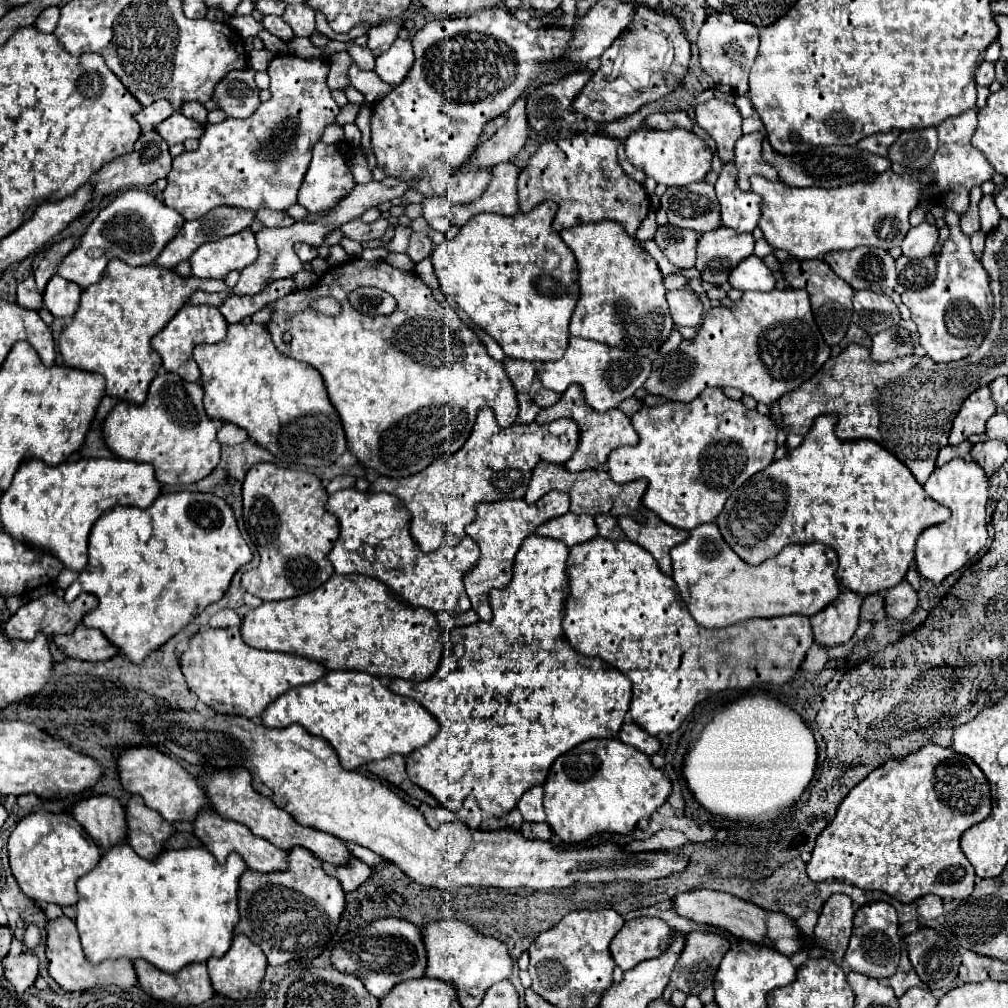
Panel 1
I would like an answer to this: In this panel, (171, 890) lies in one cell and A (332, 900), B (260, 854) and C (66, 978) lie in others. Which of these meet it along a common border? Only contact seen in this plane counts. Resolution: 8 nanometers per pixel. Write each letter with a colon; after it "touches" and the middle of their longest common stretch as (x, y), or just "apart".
A: touches (237, 900)
B: touches (226, 857)
C: touches (86, 956)

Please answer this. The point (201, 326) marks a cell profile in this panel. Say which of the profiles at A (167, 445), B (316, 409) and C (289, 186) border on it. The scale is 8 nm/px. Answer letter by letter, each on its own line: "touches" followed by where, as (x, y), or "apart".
A: touches (179, 376)
B: touches (206, 343)
C: apart

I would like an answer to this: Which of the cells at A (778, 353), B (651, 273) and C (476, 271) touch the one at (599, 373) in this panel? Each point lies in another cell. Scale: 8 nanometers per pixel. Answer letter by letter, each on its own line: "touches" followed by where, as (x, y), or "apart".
A: touches (650, 372)
B: touches (610, 346)
C: touches (559, 358)

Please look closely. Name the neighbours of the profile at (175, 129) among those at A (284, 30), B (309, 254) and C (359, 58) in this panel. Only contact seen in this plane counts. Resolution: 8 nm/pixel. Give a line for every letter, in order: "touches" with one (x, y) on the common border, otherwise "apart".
A: apart
B: apart
C: apart

